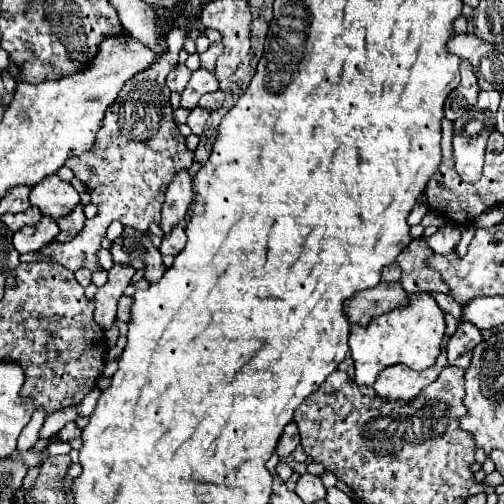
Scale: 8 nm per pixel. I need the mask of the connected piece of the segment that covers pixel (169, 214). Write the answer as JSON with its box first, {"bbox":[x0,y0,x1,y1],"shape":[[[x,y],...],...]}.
{"bbox":[160,171,194,237],"shape":[[[182,171],[182,173],[178,173],[178,177],[174,177],[174,181],[170,183],[170,189],[166,191],[166,201],[164,201],[164,205],[162,205],[160,229],[164,231],[164,237],[170,235],[172,227],[178,225],[178,223],[186,217],[186,211],[188,211],[192,199],[194,199],[192,179],[190,179],[188,171]]]}

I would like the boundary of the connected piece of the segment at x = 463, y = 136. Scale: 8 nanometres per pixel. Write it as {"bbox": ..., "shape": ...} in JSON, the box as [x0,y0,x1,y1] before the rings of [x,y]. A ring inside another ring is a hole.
{"bbox":[454,91,498,183],"shape":[[[480,91],[476,107],[454,123],[454,161],[460,177],[468,183],[476,183],[482,177],[486,139],[494,129],[498,105],[498,91]]]}

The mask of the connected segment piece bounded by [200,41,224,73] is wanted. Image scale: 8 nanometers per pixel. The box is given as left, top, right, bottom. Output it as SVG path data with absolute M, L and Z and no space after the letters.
M218 41L218 43L212 43L202 55L200 55L200 65L202 69L208 69L210 73L214 71L214 65L216 65L216 59L224 53L224 45Z

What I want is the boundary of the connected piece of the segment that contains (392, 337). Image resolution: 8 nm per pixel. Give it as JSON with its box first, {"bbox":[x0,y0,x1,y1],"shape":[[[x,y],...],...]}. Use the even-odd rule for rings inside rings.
{"bbox":[350,293,444,387],"shape":[[[428,293],[410,295],[410,305],[378,315],[370,319],[366,327],[354,323],[350,331],[350,355],[356,369],[354,381],[358,385],[372,387],[380,371],[396,363],[404,363],[414,371],[428,369],[440,355],[440,341],[444,337],[444,331],[444,313],[438,309],[438,305],[434,305],[434,299]]]}

